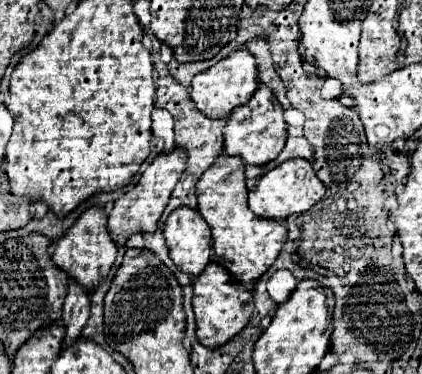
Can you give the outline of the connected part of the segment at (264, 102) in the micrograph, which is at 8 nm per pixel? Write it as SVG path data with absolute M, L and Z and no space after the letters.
M260 85L252 99L244 105L232 111L228 117L228 125L224 127L224 151L226 155L238 155L248 165L266 165L272 159L278 157L278 153L284 149L286 143L286 121L284 121L284 109L278 105L276 97L272 97L272 91L266 85Z

